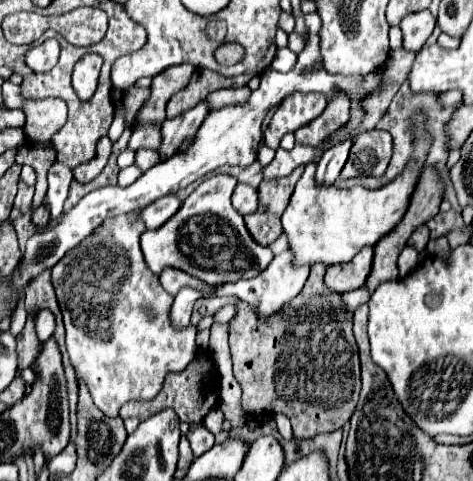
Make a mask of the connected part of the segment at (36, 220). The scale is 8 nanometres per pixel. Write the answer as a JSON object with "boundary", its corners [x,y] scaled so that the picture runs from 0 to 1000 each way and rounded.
{"boundary":[[[76,430],[72,439],[68,439],[68,464],[76,468],[76,472],[97,472],[101,468],[101,459],[106,459],[106,443],[101,443],[101,435],[97,430]]]}

